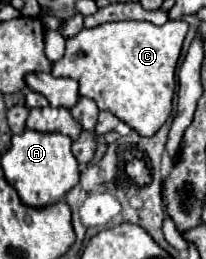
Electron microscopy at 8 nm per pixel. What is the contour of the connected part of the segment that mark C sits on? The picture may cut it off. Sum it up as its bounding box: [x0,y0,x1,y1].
[53,20,187,136]

